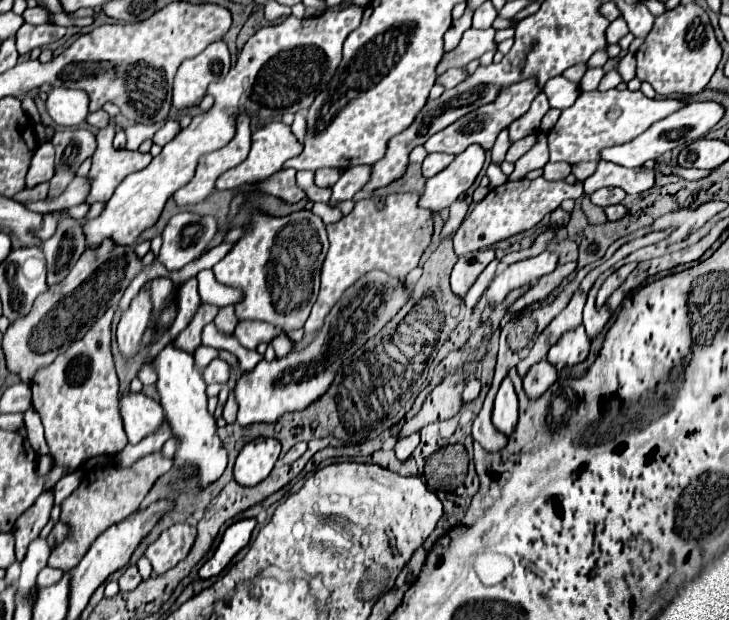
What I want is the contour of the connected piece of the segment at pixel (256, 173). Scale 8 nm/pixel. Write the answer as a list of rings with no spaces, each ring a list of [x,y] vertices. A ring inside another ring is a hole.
[[[269,122],[263,128],[253,132],[253,146],[251,146],[249,156],[239,166],[227,170],[225,174],[221,174],[221,178],[217,178],[217,190],[231,190],[231,188],[239,188],[247,182],[261,182],[261,180],[269,178],[273,172],[281,170],[289,158],[299,156],[301,148],[303,148],[303,144],[295,138],[295,134],[291,132],[291,126],[287,126],[283,122]]]

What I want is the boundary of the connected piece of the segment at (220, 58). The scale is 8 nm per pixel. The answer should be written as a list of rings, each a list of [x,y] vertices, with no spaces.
[[[223,40],[209,44],[201,54],[187,58],[173,84],[173,106],[191,108],[207,94],[211,82],[219,82],[229,72],[229,50]]]

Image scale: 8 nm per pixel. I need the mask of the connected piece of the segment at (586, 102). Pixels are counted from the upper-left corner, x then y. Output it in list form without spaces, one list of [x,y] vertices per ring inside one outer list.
[[[591,90],[581,92],[573,106],[561,112],[559,122],[549,130],[549,162],[597,162],[601,150],[617,144],[627,144],[639,134],[643,134],[657,120],[673,114],[675,110],[691,104],[687,98],[647,98],[641,90]]]

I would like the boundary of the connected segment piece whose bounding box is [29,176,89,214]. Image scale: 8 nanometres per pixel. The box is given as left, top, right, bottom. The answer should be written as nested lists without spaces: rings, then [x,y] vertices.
[[[77,176],[61,198],[55,198],[53,202],[49,202],[49,200],[31,202],[29,208],[37,210],[41,214],[47,214],[47,210],[65,210],[65,208],[71,208],[71,206],[77,206],[77,204],[85,202],[87,194],[89,194],[89,178],[87,176]]]

